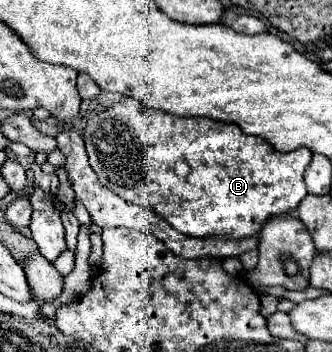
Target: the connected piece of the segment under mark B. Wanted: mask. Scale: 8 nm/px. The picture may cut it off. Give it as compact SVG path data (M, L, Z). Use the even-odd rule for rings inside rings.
M123 98L95 114L83 130L83 140L89 164L103 186L119 194L123 200L153 210L177 232L191 238L255 236L269 218L293 212L307 196L303 174L311 162L311 150L297 148L293 152L279 152L267 140L243 134L235 124L215 122L211 118L173 116L161 110L151 110L135 98Z

